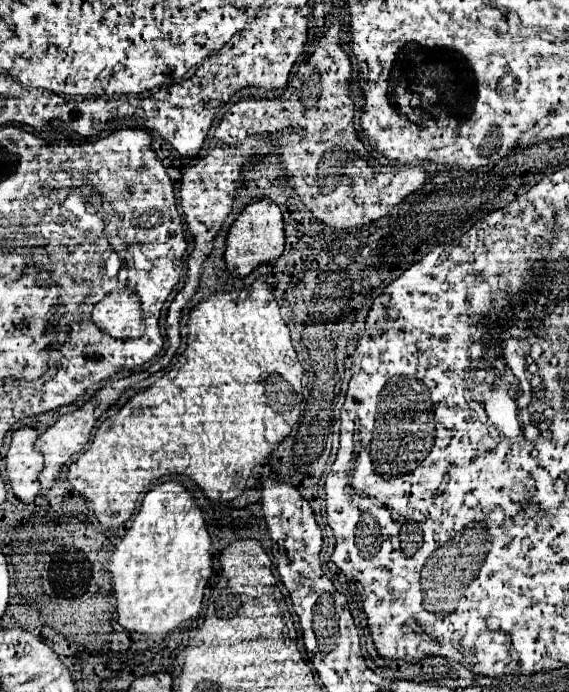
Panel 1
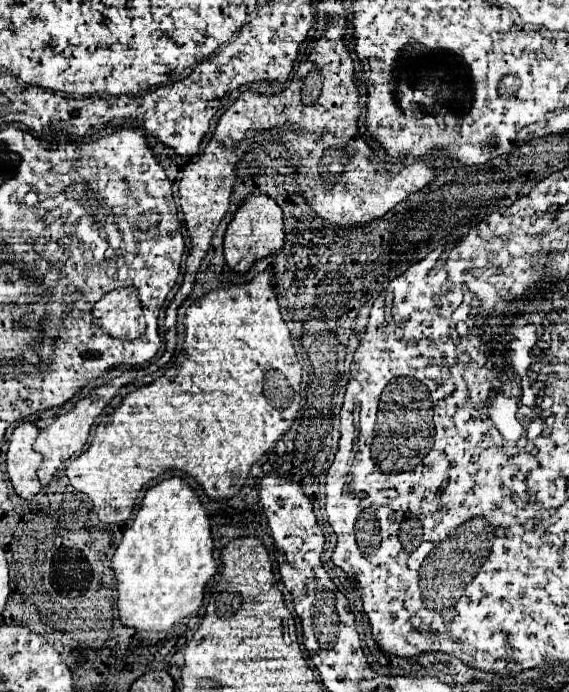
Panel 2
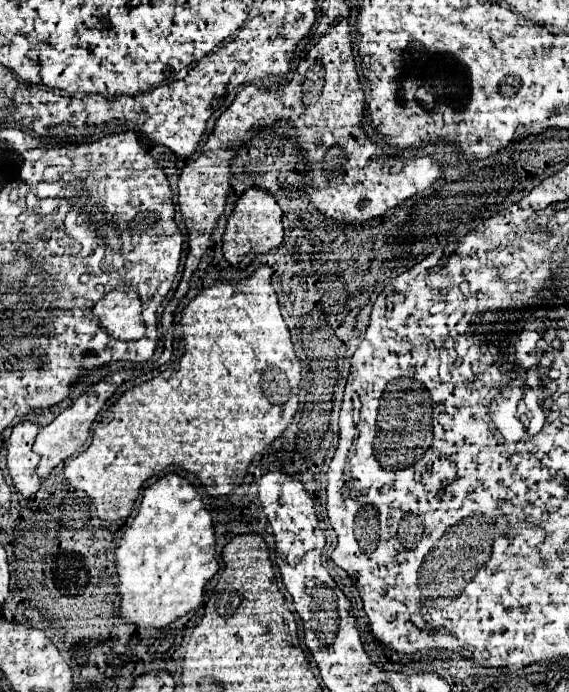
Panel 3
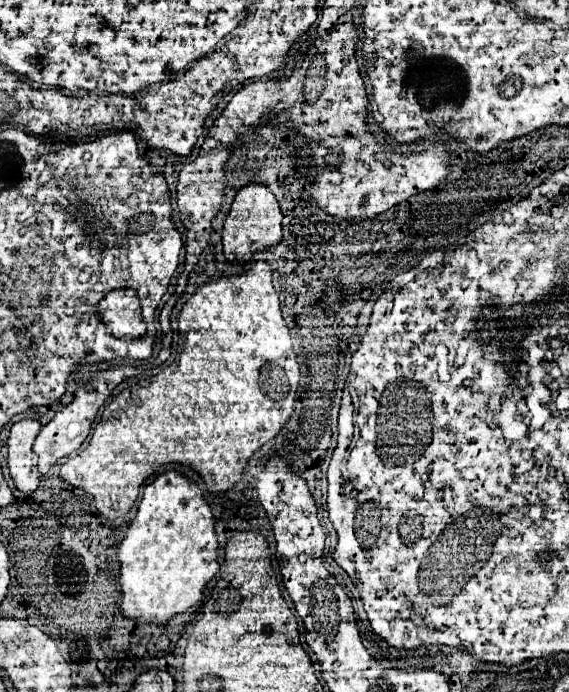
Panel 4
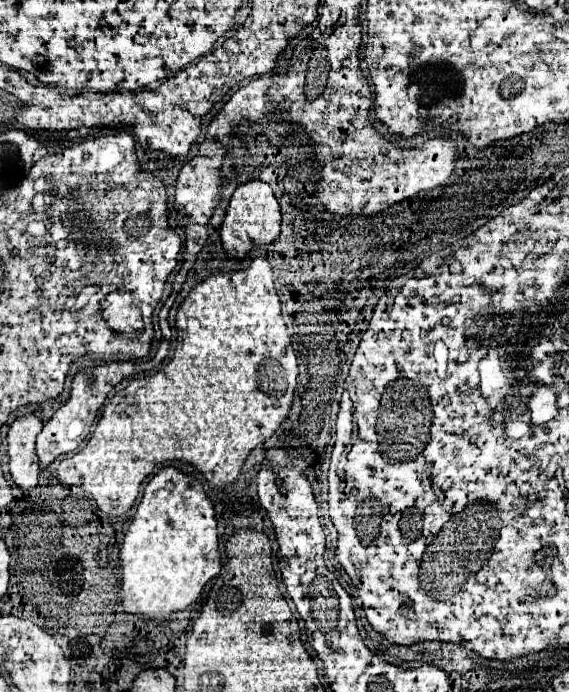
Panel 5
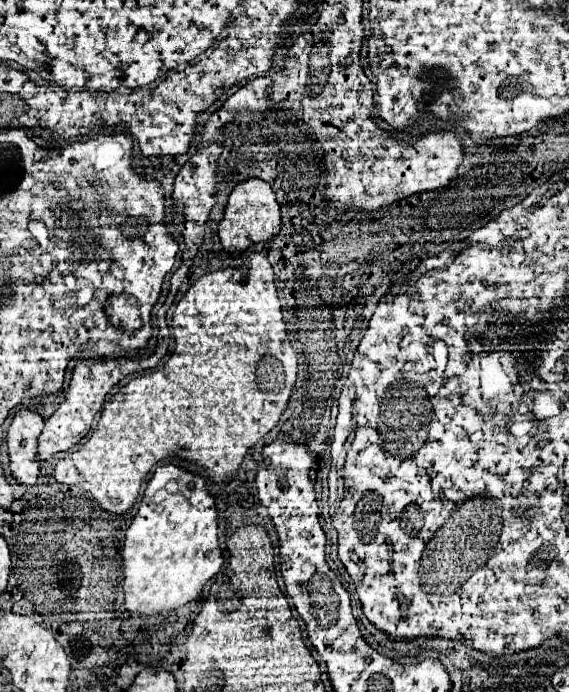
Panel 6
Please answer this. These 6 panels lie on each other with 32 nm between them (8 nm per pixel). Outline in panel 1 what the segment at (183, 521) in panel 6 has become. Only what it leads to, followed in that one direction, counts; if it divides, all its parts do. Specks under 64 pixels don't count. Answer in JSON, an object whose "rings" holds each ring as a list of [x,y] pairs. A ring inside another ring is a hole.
{"rings":[[[170,480],[152,488],[144,496],[142,506],[132,520],[132,526],[108,560],[108,572],[112,578],[112,596],[116,600],[116,620],[126,632],[166,634],[174,632],[186,620],[200,616],[204,588],[212,576],[210,536],[202,510],[194,504],[194,498],[182,484]]]}

